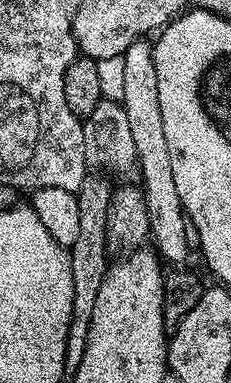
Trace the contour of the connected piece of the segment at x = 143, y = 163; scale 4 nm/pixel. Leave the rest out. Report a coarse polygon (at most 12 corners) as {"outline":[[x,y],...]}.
{"outline":[[136,40],[121,103],[134,139],[150,237],[173,266],[189,224],[172,175],[153,44]]}

